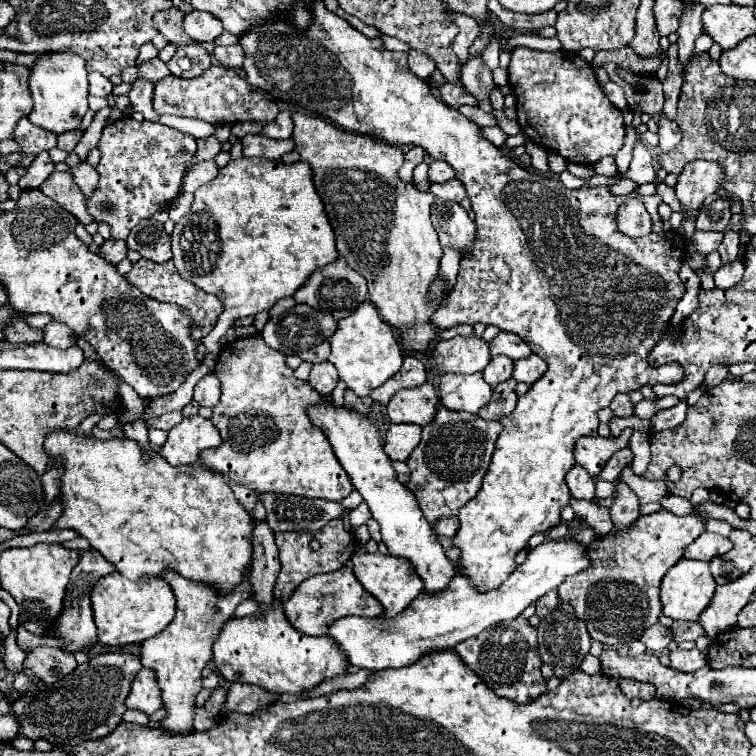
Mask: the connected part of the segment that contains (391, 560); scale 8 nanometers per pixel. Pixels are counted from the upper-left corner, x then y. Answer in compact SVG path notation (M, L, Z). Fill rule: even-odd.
M364 552L364 554L354 554L352 562L354 562L356 578L384 606L386 618L394 618L396 614L400 614L424 588L424 582L422 578L418 578L414 566L400 556L382 554L382 552L374 552L374 554Z

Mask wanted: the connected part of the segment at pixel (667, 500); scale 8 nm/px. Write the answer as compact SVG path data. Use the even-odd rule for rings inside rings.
M664 496L662 500L660 500L660 504L662 504L662 508L664 510L670 510L672 514L678 514L678 516L688 516L688 514L692 514L692 516L700 516L696 510L694 510L694 506L690 504L690 500L686 500L686 498L678 498L678 496Z

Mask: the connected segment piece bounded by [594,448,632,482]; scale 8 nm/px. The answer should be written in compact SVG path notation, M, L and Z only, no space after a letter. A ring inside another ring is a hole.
M630 448L618 450L618 452L606 462L606 468L602 468L602 472L600 472L594 480L608 480L608 482L618 480L622 468L624 468L630 460L632 460L632 452L630 452Z

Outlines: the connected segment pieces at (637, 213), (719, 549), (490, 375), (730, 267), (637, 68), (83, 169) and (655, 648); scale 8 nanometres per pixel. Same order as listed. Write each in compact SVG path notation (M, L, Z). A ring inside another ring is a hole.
M626 202L618 210L618 228L632 238L642 236L642 202Z
M702 532L702 536L698 536L690 546L686 546L684 556L692 558L692 560L712 560L714 556L720 556L724 552L728 552L732 548L732 542L724 536L712 534L712 532Z
M494 356L484 370L484 378L490 386L498 386L500 382L512 376L512 360L508 356Z
M734 260L734 264L722 264L716 272L714 272L714 280L718 288L730 288L734 286L744 274L744 266L740 260Z
M630 46L618 48L618 50L600 50L594 56L594 68L600 68L604 62L616 62L622 70L630 70L634 74L644 74L644 76L654 76L656 70L662 64L662 52L656 56L650 56L650 60L642 60L642 56L634 54Z
M82 160L82 164L78 168L72 168L70 172L74 174L74 180L80 186L82 194L86 198L90 198L94 194L94 190L96 190L96 184L98 184L98 172L86 160Z
M654 624L650 628L646 628L646 632L642 634L640 638L644 642L644 646L654 652L654 654L660 654L670 642L672 642L672 632L670 628L662 626L662 624Z

